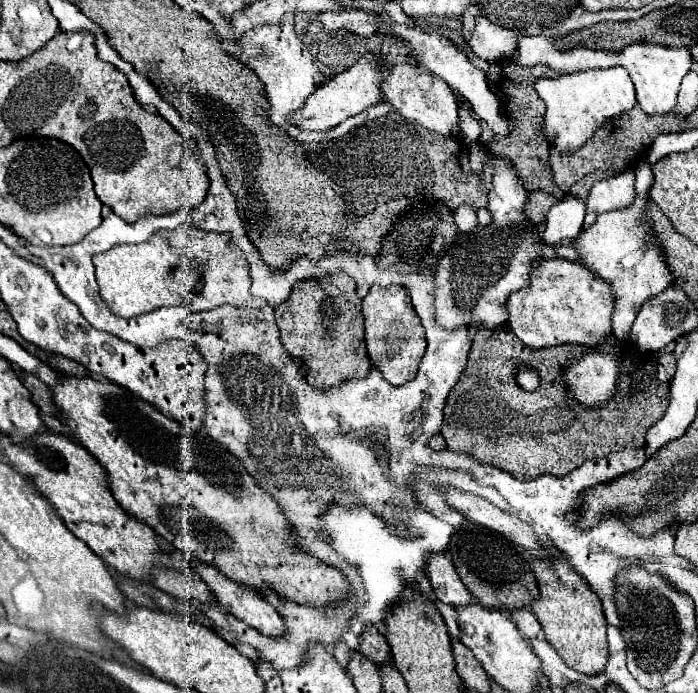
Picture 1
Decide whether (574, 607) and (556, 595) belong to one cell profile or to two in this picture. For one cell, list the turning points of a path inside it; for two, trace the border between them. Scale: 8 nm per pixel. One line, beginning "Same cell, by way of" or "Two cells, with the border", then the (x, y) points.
Same cell, by way of (566, 598)

